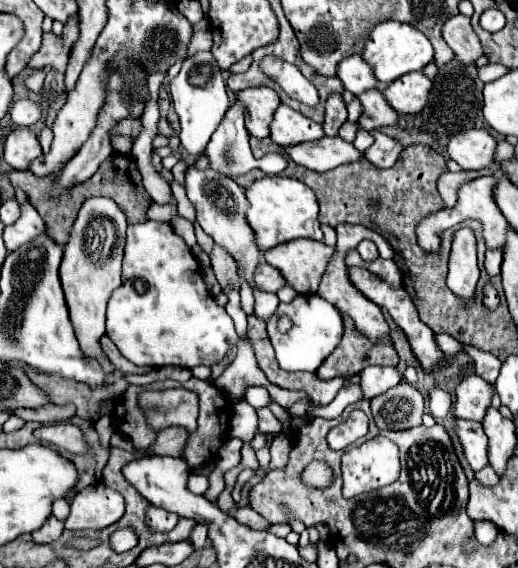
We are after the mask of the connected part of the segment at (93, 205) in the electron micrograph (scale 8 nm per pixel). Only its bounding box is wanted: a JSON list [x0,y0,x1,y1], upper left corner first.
[60,198,126,374]

